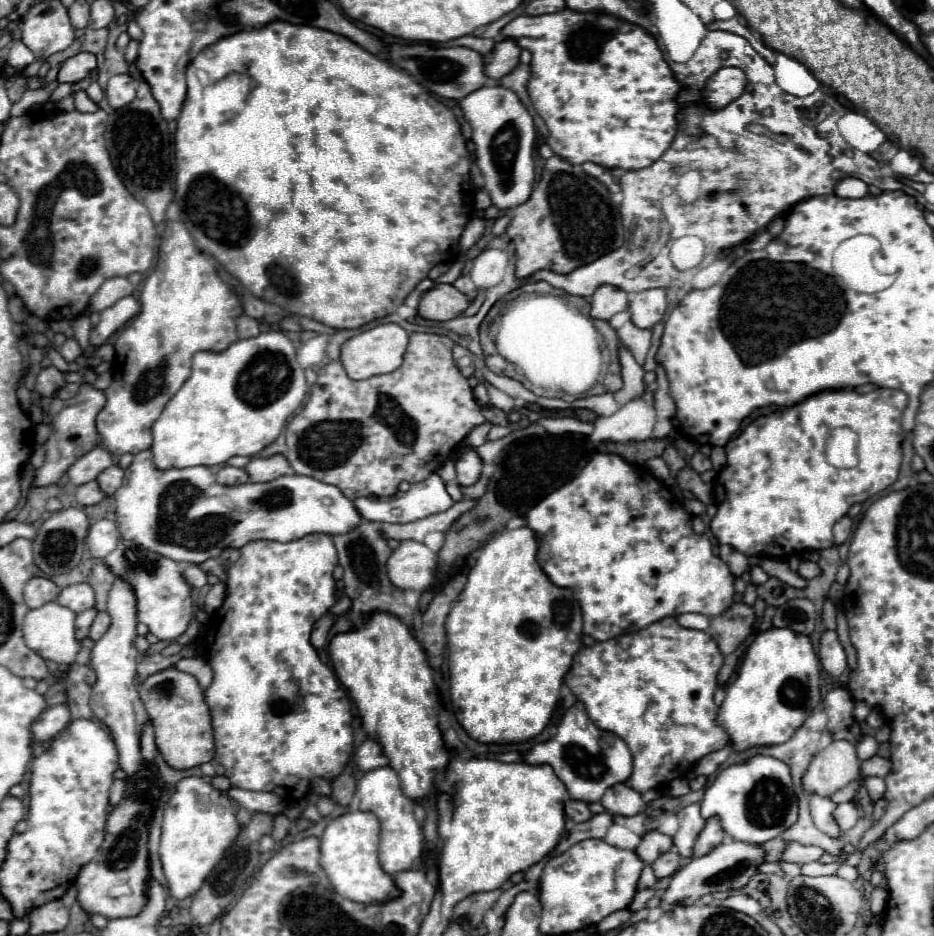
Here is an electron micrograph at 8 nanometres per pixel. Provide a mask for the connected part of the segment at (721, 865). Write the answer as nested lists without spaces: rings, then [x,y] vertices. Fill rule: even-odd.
[[[731,841],[731,843],[721,843],[717,845],[711,853],[705,857],[693,857],[693,861],[685,867],[681,867],[673,879],[669,889],[661,897],[661,909],[671,911],[679,903],[683,905],[693,905],[699,897],[715,891],[739,891],[747,887],[751,877],[757,873],[757,867],[765,863],[765,849],[761,845],[751,845],[751,843],[741,843],[741,841]]]

